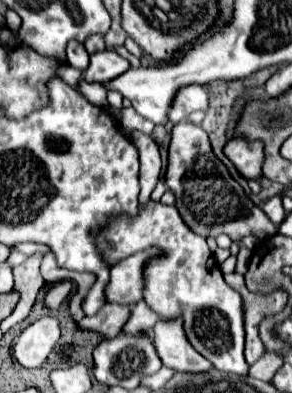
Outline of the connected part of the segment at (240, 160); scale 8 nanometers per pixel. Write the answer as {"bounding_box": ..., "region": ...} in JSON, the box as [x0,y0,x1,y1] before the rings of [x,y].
{"bounding_box":[223,141,263,177],"region":[[[227,141],[223,153],[227,155],[227,159],[237,167],[237,171],[247,177],[261,177],[261,165],[263,165],[263,143],[261,141]]]}

